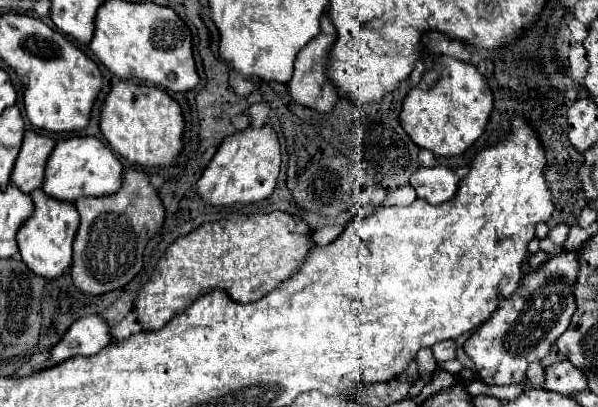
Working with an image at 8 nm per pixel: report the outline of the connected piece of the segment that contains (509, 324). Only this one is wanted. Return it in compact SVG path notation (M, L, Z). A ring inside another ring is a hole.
M560 252L540 270L522 276L512 298L502 298L502 306L466 342L464 352L476 364L478 376L486 384L520 384L526 380L530 362L540 362L550 354L550 346L570 326L574 306L574 282L578 276L578 252Z

